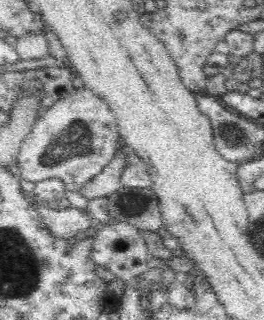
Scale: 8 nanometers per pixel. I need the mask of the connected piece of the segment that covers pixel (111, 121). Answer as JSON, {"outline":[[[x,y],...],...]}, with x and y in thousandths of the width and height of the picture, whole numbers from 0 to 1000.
{"outline":[[[318,263],[273,297],[182,334],[174,356],[121,391],[64,484],[76,556],[133,575],[182,556],[227,556],[250,594],[303,603],[311,581],[424,503],[458,453],[447,388],[417,334]]]}

